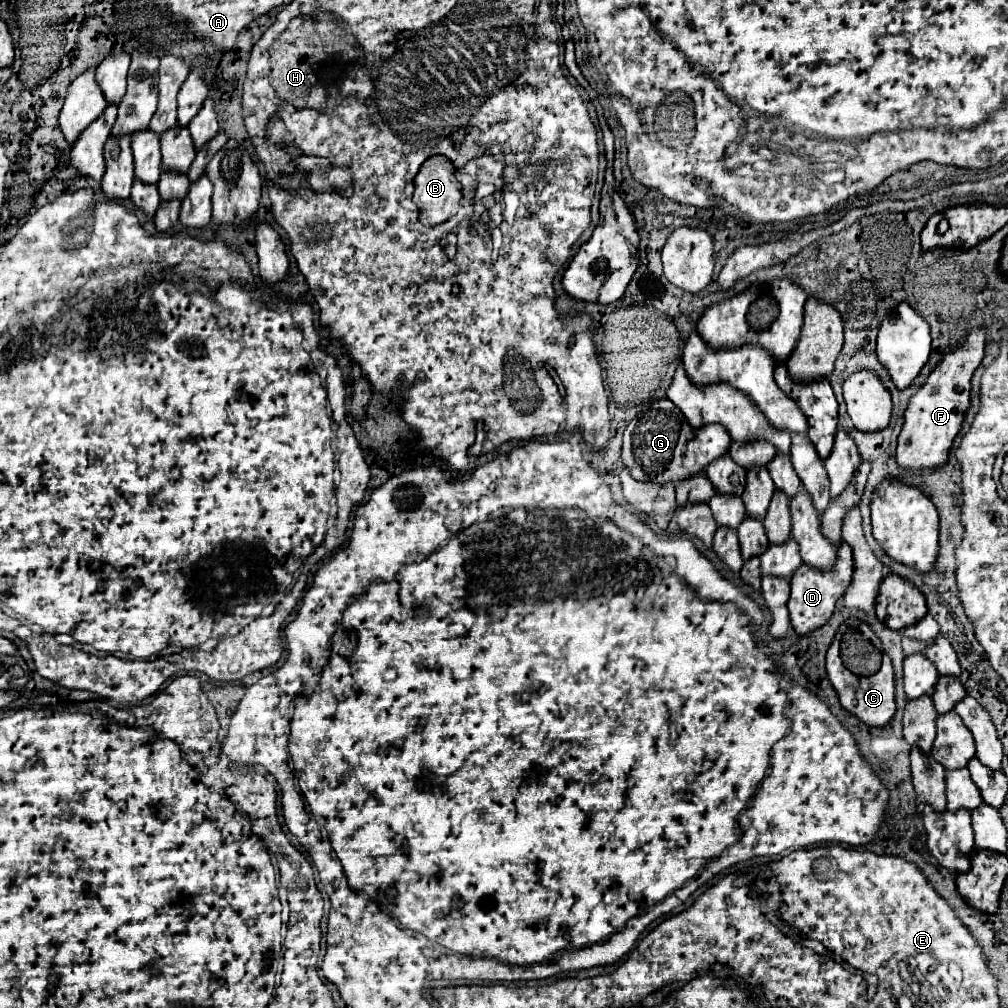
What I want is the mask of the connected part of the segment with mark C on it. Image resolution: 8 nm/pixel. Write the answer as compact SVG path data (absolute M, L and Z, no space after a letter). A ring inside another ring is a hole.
M835 637L835 641L827 651L827 677L837 691L841 705L869 727L883 727L895 715L895 679L893 679L893 665L887 655L883 655L881 671L869 677L857 677L843 665L839 655L839 637Z

